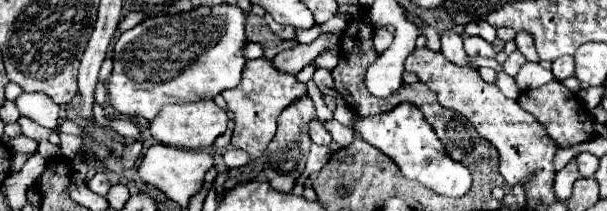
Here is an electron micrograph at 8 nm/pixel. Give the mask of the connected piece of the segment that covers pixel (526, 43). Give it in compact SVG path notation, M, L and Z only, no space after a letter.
M519 31L515 35L515 43L517 43L517 47L523 49L523 53L527 53L527 61L535 61L535 63L539 61L539 57L535 53L535 47L533 47L533 37L527 31Z

